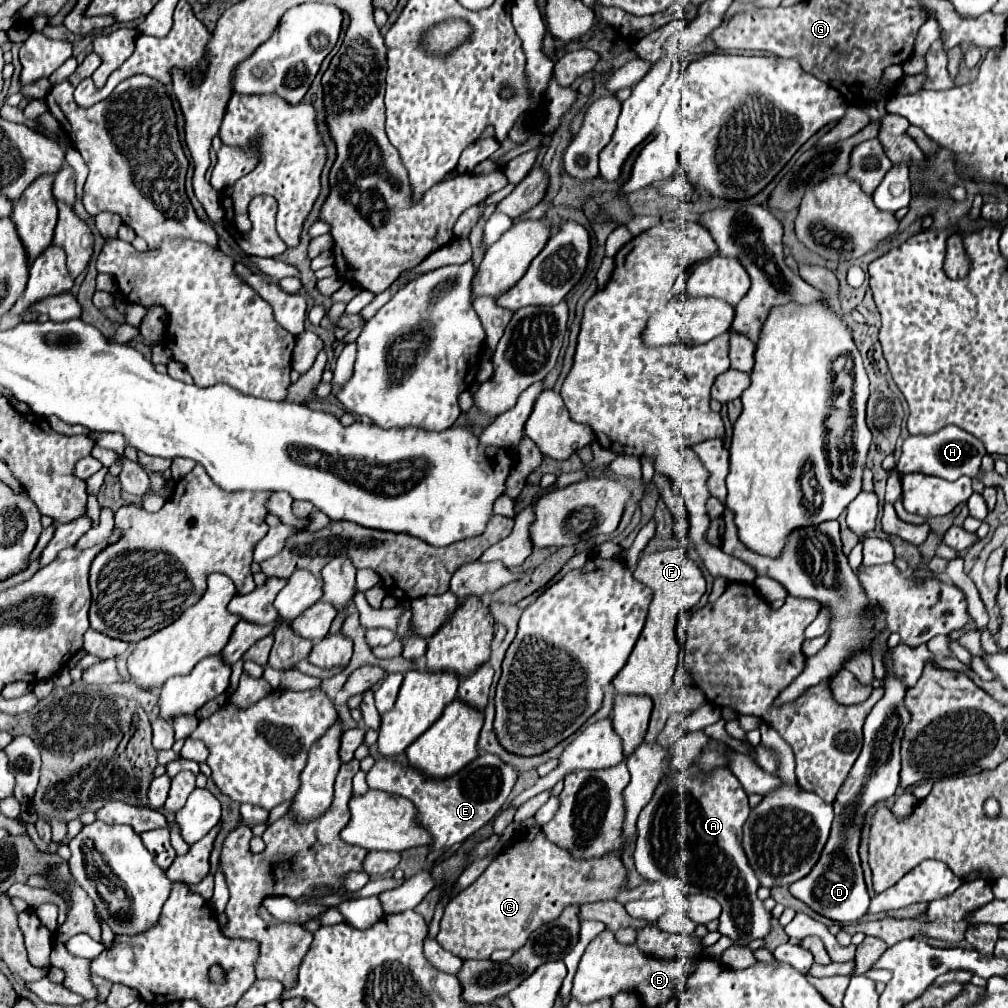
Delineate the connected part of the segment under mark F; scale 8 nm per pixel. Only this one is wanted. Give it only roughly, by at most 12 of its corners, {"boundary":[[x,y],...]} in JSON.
{"boundary":[[684,548],[646,552],[652,588],[640,638],[612,680],[620,694],[668,692],[676,618],[706,590]]}

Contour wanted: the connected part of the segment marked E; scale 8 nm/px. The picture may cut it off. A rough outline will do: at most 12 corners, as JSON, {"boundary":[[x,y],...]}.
{"boundary":[[482,754],[452,778],[382,758],[366,780],[412,800],[432,850],[502,810],[516,770]]}

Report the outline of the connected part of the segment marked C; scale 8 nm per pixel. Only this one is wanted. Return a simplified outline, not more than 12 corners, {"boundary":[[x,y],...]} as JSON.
{"boundary":[[518,838],[446,906],[462,960],[518,950],[570,904],[624,904],[616,856]]}

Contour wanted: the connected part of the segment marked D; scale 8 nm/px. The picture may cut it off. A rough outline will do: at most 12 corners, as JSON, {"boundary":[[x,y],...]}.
{"boundary":[[894,672],[834,800],[816,868],[790,894],[824,918],[870,906],[858,844],[864,814],[894,796],[908,686]]}

